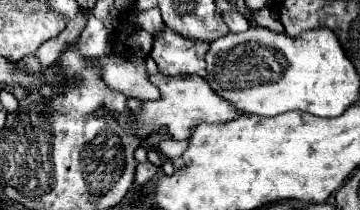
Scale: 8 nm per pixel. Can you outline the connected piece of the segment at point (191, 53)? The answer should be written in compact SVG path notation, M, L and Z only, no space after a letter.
M164 26L152 38L150 56L154 58L158 72L166 76L184 76L184 74L206 74L204 56L208 52L208 42L198 42L176 34L168 26Z

